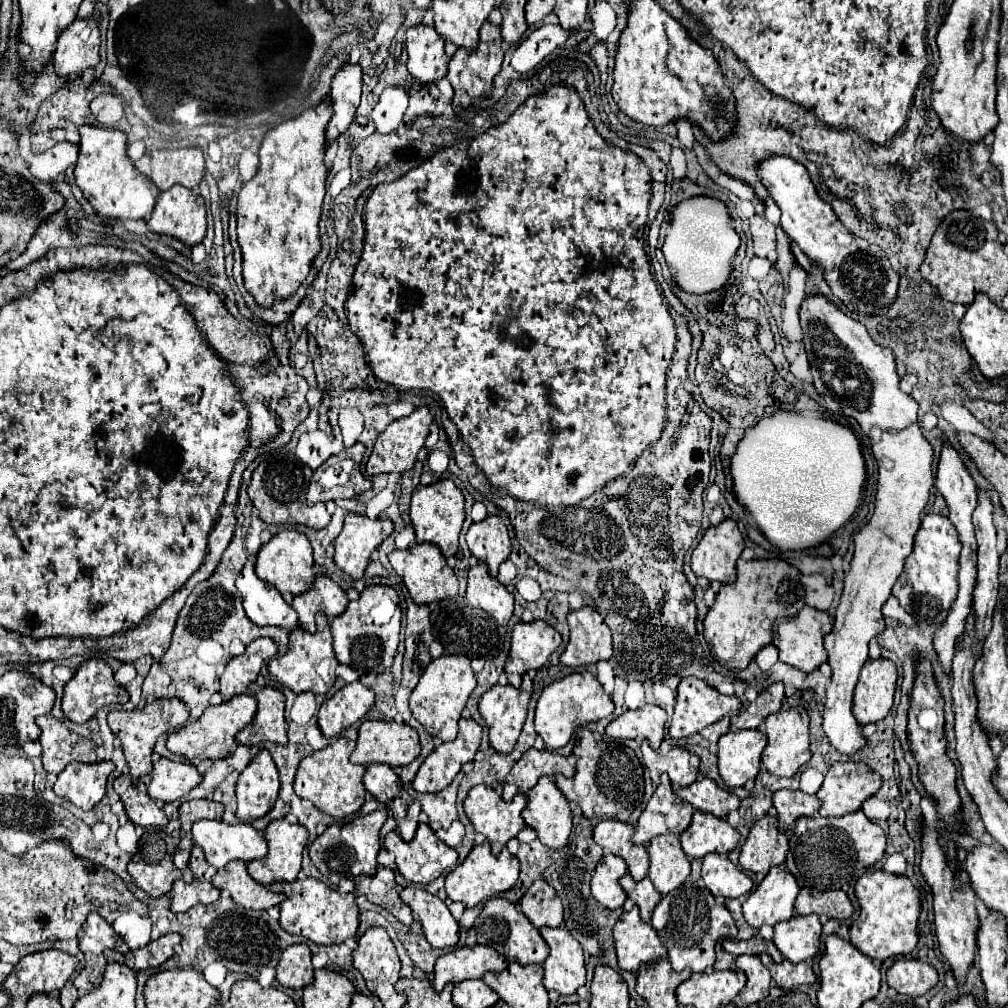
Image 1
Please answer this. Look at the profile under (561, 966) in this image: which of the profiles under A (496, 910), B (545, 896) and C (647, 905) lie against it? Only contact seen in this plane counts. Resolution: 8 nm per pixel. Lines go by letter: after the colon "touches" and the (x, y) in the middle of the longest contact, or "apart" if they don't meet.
A: touches (546, 945)
B: touches (549, 926)
C: apart

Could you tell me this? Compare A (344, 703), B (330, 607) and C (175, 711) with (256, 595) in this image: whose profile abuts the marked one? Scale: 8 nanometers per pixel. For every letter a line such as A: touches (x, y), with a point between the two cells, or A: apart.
A: apart
B: touches (296, 613)
C: apart

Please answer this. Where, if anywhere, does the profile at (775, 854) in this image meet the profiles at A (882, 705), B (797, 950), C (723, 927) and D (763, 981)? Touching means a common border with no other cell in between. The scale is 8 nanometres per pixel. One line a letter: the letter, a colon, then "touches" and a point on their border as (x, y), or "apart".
A: apart
B: apart
C: apart
D: apart

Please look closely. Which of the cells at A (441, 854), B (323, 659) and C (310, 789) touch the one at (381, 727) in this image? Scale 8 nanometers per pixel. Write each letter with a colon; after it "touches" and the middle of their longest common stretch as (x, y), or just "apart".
A: apart
B: apart
C: touches (350, 756)

